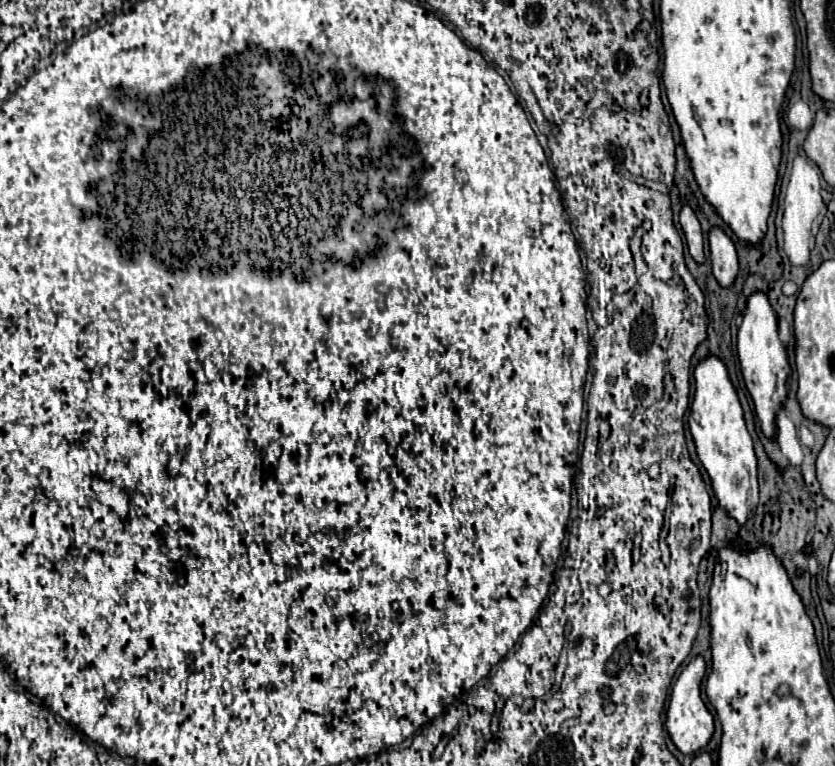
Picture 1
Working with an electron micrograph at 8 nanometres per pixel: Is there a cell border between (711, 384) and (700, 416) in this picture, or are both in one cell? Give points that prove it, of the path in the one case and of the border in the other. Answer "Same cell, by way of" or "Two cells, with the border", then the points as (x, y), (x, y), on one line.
Same cell, by way of (705, 409)

